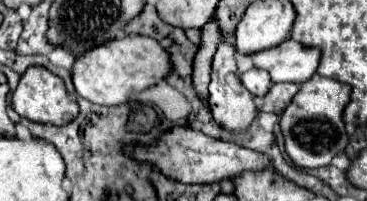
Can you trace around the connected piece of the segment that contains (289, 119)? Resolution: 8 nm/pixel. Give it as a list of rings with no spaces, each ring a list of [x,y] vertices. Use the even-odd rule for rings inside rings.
[[[315,74],[305,86],[299,88],[293,102],[281,116],[281,132],[285,136],[285,150],[291,162],[299,168],[321,168],[329,166],[333,156],[345,150],[349,136],[345,132],[343,110],[349,104],[351,90],[337,80]]]

